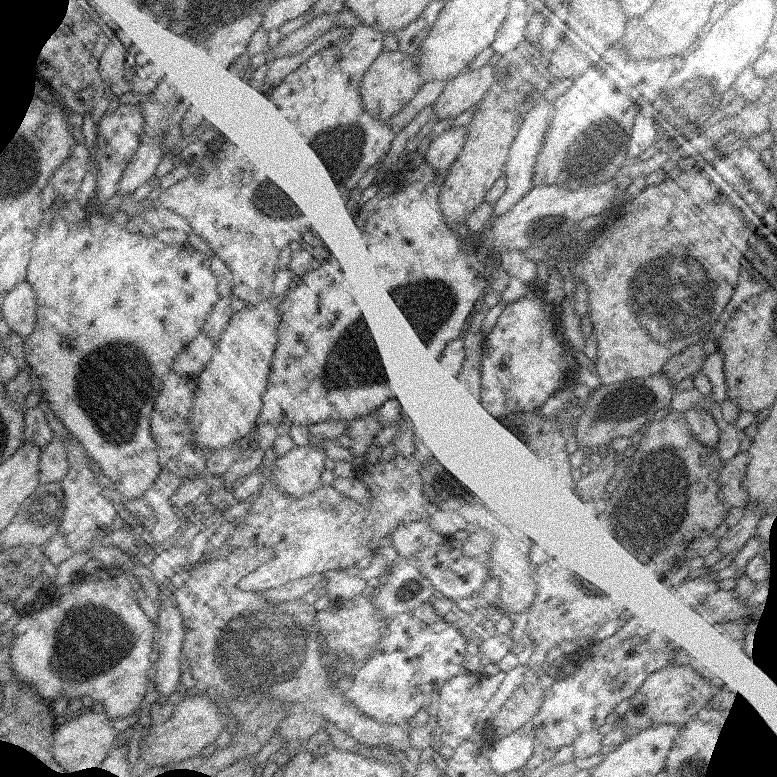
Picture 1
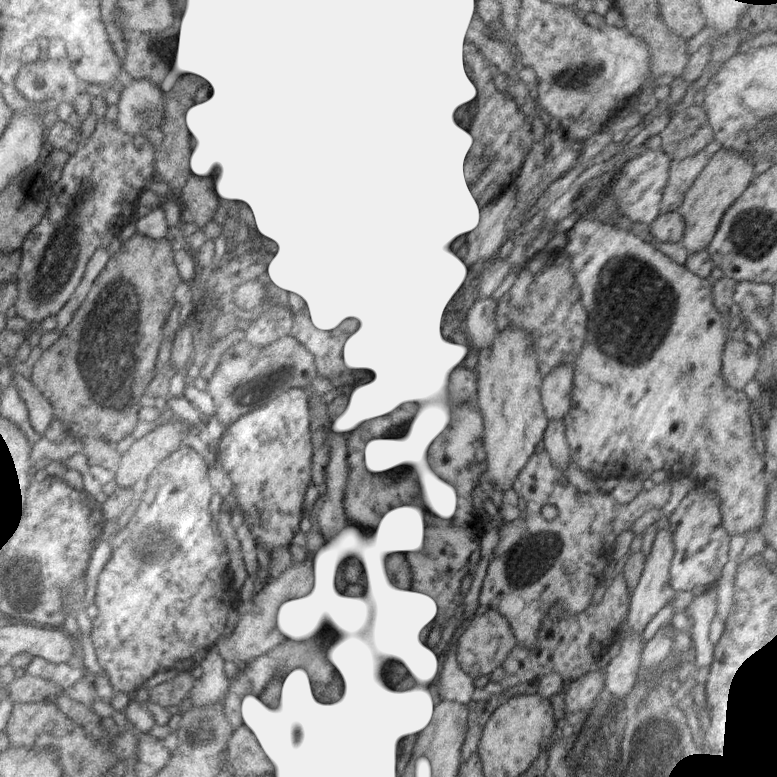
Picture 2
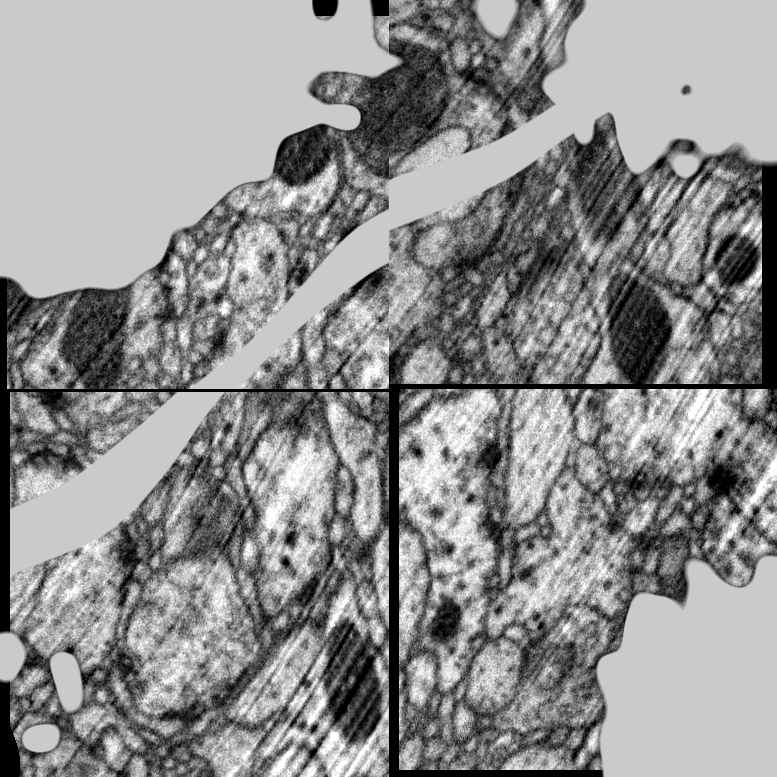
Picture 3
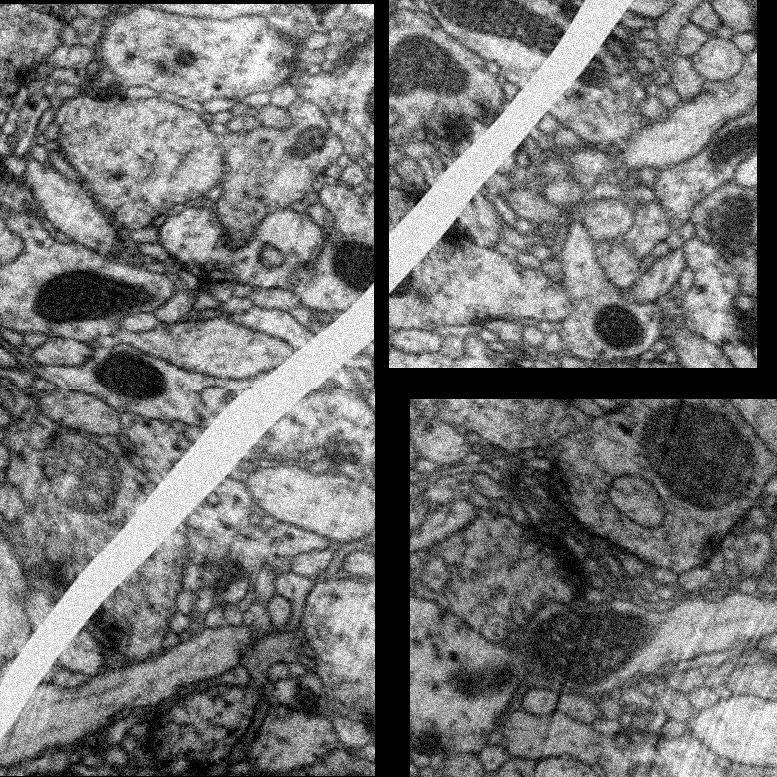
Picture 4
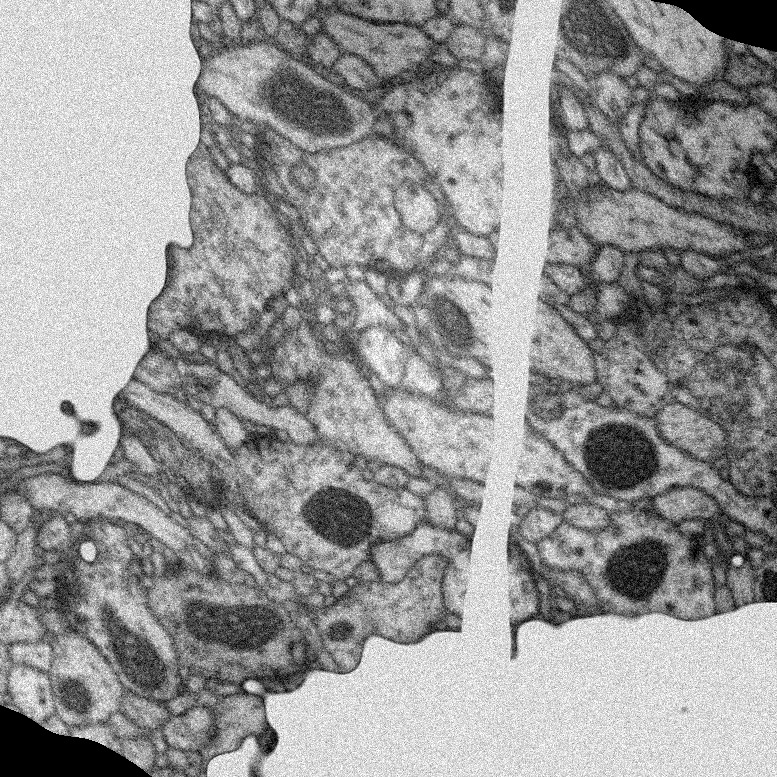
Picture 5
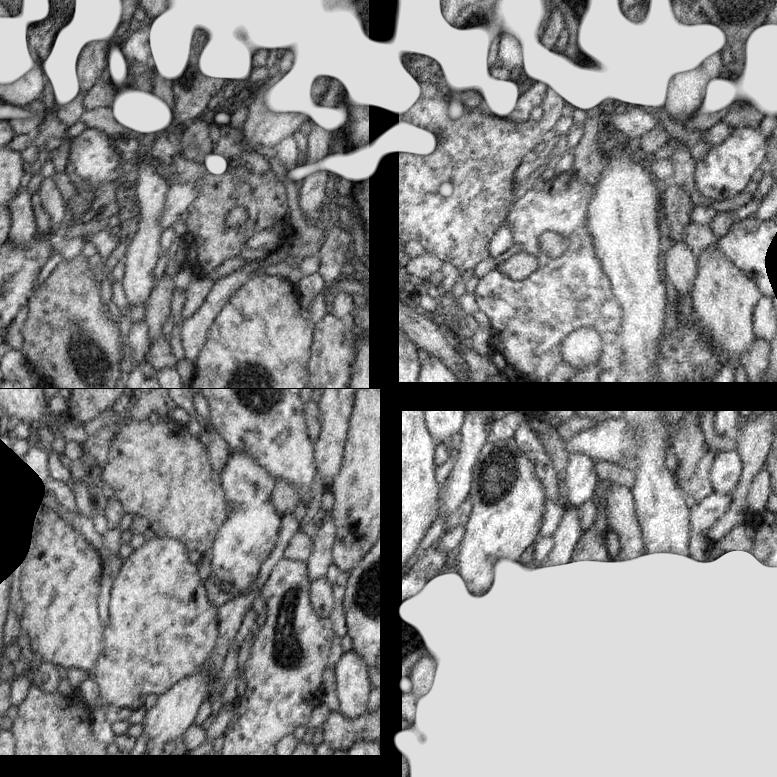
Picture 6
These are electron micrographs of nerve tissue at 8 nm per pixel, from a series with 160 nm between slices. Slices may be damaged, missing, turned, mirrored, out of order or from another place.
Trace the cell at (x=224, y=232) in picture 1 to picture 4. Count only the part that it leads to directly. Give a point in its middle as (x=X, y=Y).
(x=214, y=505)

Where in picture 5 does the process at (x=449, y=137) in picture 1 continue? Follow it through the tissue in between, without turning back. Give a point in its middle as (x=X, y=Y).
(x=680, y=503)

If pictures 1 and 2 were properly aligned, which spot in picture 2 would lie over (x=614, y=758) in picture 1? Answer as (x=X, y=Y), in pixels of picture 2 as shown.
(x=47, y=120)

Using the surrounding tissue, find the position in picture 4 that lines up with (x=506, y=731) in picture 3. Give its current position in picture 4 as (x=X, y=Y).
(x=22, y=430)

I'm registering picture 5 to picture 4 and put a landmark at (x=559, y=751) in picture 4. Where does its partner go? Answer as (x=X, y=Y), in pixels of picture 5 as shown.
(x=341, y=17)

